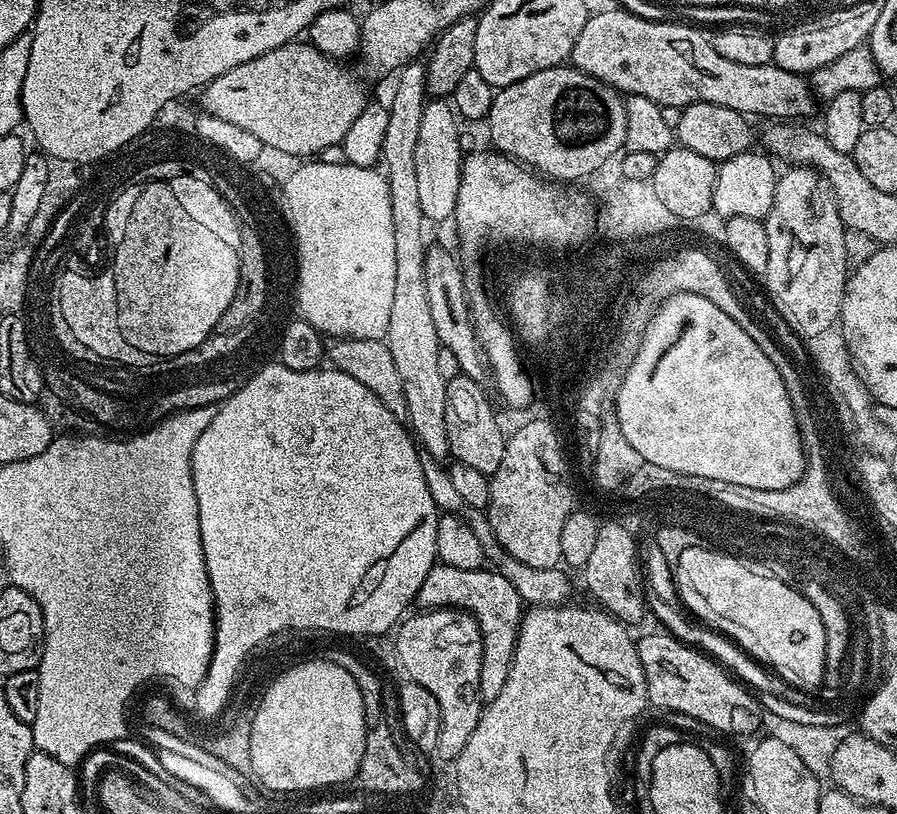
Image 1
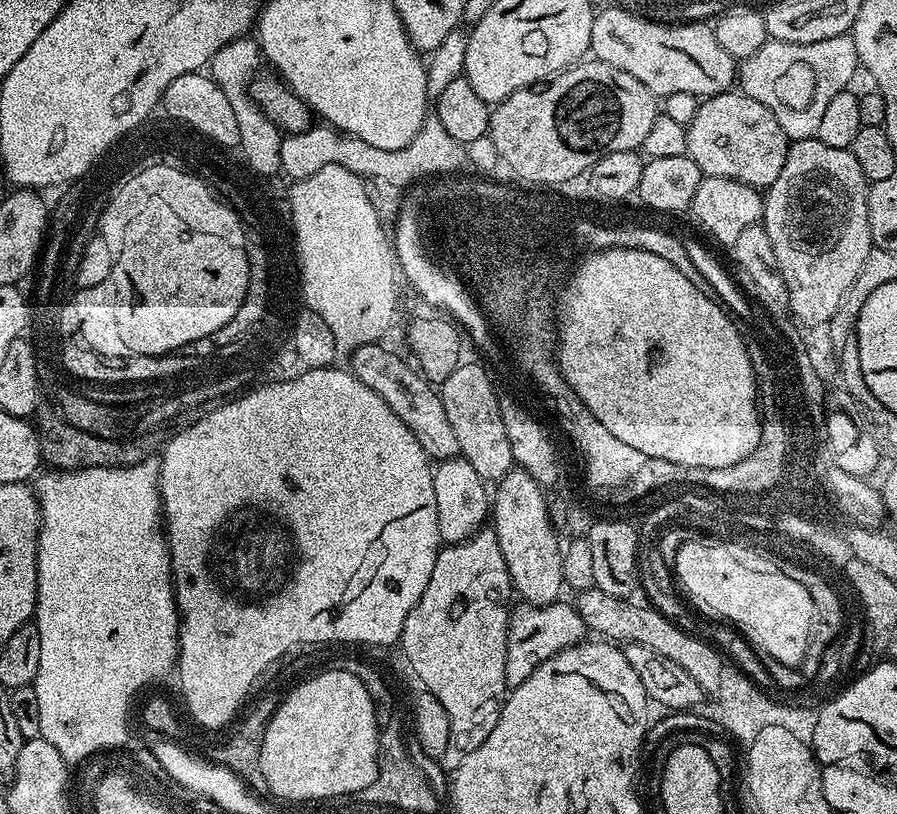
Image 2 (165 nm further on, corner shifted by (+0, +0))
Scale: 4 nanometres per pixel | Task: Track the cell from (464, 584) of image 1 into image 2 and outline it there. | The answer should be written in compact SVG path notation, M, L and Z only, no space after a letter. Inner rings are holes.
M557 602L538 606L521 603L520 608L513 607L508 617L506 634L506 685L509 689L522 686L530 674L542 662L546 662L563 648L569 648L585 639L586 627L575 607L571 603Z

